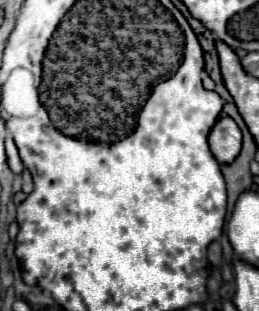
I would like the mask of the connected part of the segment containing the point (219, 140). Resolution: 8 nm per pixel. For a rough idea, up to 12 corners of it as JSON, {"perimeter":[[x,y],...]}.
{"perimeter":[[228,115],[208,135],[218,163],[232,163],[242,133]]}

